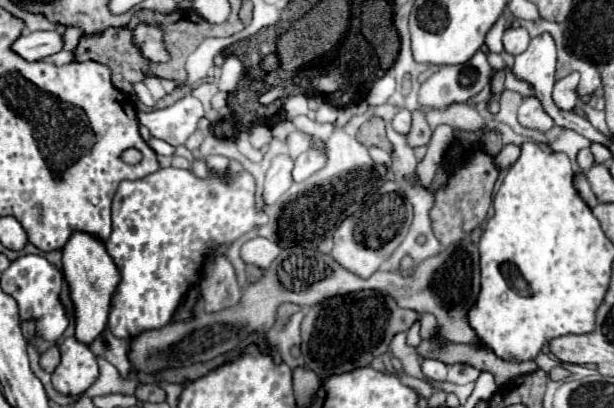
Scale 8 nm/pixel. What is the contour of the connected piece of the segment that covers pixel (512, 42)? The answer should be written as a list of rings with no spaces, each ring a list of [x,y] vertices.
[[[510,27],[504,33],[504,49],[510,55],[522,53],[528,47],[528,41],[530,41],[530,35],[528,35],[528,31],[524,27]]]

